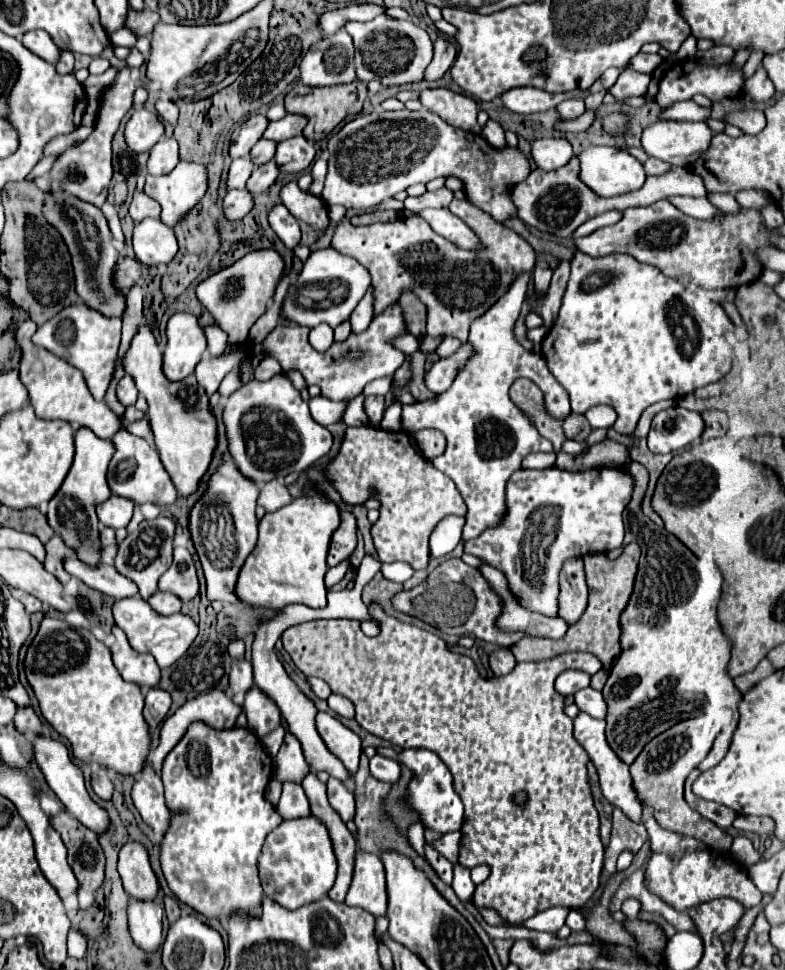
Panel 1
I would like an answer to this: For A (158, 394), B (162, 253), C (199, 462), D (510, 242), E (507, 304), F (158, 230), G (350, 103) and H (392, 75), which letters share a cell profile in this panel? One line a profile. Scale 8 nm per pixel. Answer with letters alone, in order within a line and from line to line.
A C
B F
D
E
G
H

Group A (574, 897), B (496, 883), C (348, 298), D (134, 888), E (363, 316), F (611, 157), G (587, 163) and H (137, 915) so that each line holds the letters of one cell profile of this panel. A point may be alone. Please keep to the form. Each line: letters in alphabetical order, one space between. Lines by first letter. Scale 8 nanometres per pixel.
A B
C
D
E
F G
H

